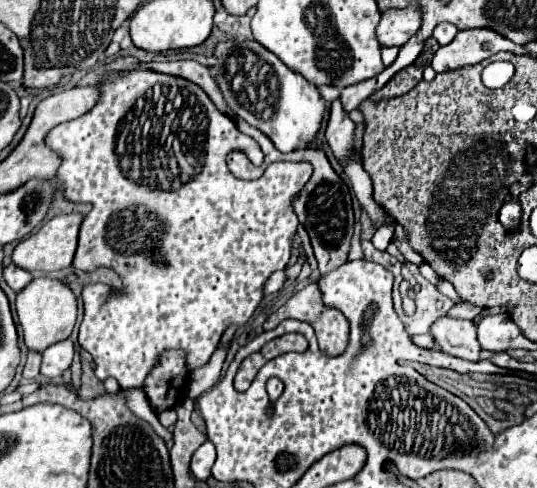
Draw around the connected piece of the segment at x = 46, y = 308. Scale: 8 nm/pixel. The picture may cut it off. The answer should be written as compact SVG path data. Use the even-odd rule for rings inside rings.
M39 277L17 293L17 315L23 325L27 349L41 353L49 345L63 341L71 335L77 317L77 299L67 283L51 277Z

